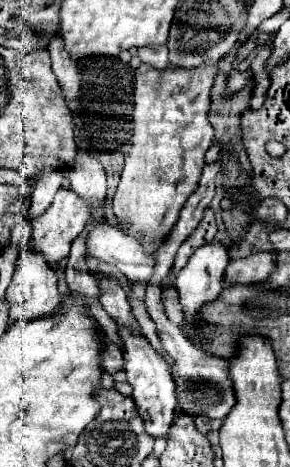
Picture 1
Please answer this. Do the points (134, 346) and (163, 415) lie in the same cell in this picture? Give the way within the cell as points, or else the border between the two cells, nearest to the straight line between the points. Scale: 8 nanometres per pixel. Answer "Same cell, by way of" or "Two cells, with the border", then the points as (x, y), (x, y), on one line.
Same cell, by way of (163, 394), (166, 414)

